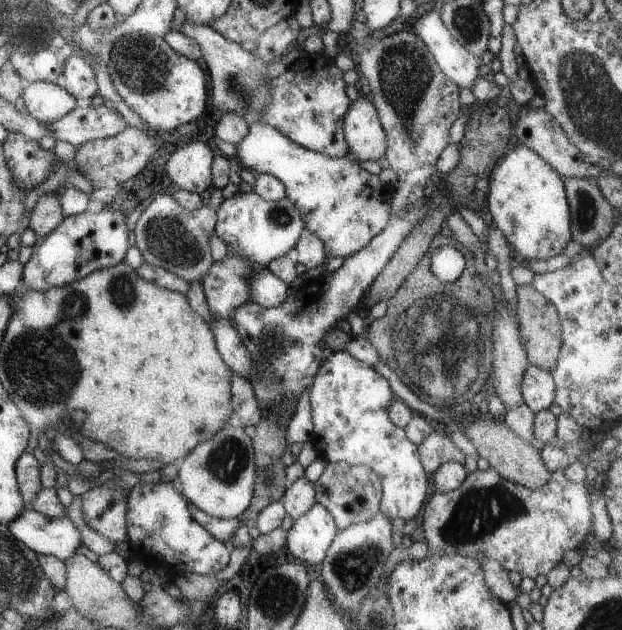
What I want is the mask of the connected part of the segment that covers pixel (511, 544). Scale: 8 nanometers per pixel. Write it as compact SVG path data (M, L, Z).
M492 467L485 471L476 469L467 474L458 488L434 493L426 504L422 520L428 555L459 554L472 557L479 563L483 559L492 559L508 572L514 570L523 577L533 579L562 563L564 554L568 550L578 549L587 541L586 536L593 532L593 512L585 484L570 482L562 472L552 476L550 484L532 490L505 479Z

